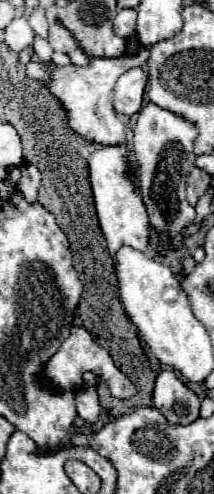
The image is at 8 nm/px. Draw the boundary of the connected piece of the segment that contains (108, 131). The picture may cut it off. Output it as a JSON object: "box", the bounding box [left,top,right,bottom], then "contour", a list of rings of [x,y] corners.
{"box":[46,49,150,145],"contour":[[[142,49],[134,57],[114,57],[114,59],[90,59],[88,65],[54,65],[50,79],[46,81],[48,91],[62,103],[68,127],[78,133],[82,139],[100,143],[100,145],[124,145],[126,143],[126,125],[120,121],[118,113],[114,111],[112,103],[112,89],[114,83],[122,73],[126,73],[132,67],[140,67],[146,63],[150,55],[150,49]]]}

